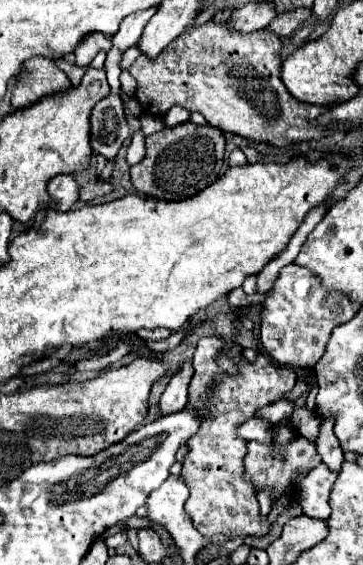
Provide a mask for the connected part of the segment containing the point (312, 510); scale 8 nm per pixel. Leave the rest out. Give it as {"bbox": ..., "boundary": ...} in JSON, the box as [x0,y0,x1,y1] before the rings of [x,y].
{"bbox":[295,465,337,519],"boundary":[[[325,465],[311,469],[295,487],[295,499],[303,509],[303,515],[311,519],[329,517],[329,493],[337,479],[337,473],[329,473]]]}

